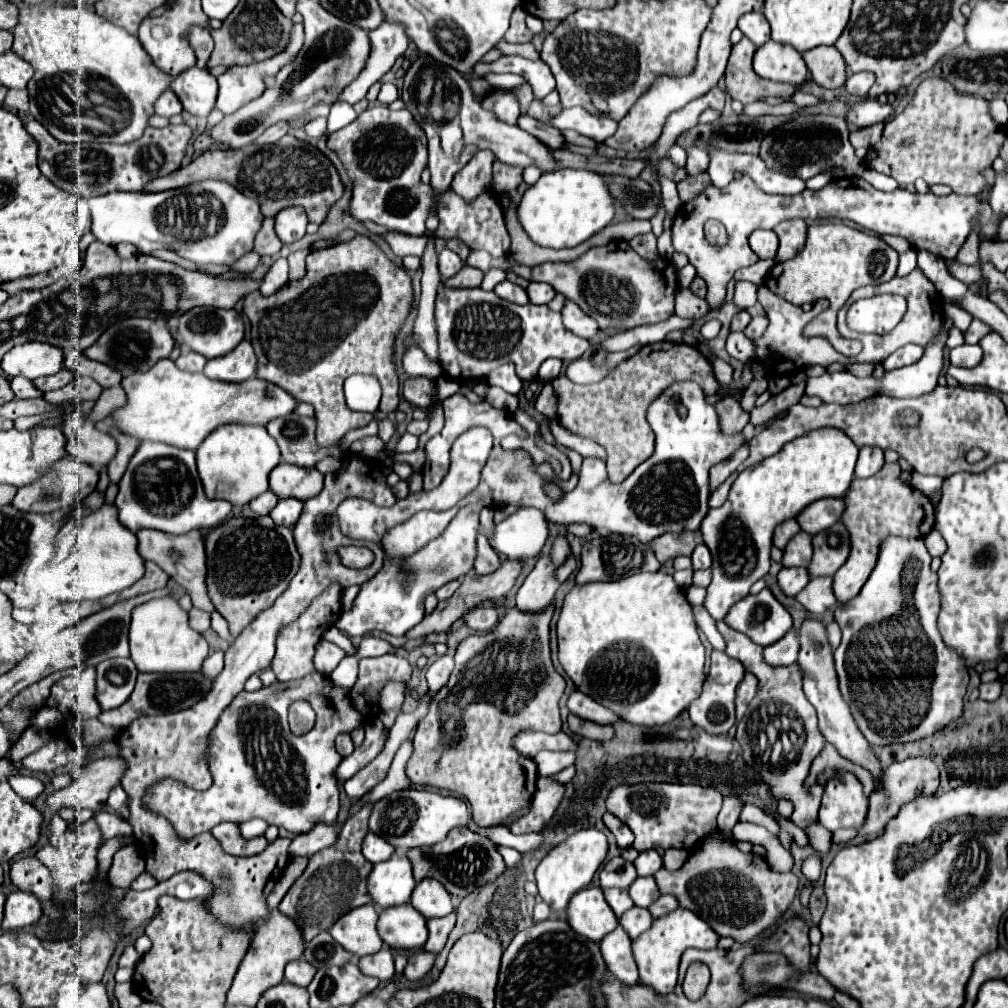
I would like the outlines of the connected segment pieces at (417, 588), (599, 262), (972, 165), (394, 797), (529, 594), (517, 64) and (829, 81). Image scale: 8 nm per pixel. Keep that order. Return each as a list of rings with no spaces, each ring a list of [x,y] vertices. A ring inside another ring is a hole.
[[[469,504],[461,508],[451,524],[445,528],[445,532],[431,540],[415,556],[407,558],[403,564],[385,564],[379,574],[361,584],[353,608],[349,612],[343,612],[335,626],[349,636],[365,636],[373,630],[387,632],[391,636],[405,636],[407,630],[423,620],[425,598],[443,584],[465,576],[473,568],[481,508],[481,504]],[[441,548],[451,548],[451,552],[441,552]]]
[[[615,240],[601,248],[591,248],[589,252],[585,252],[583,256],[579,256],[577,260],[571,260],[571,262],[537,264],[531,268],[531,280],[551,284],[567,300],[573,300],[581,310],[585,310],[591,318],[595,318],[601,332],[605,332],[609,336],[613,336],[615,332],[621,332],[621,330],[629,330],[639,324],[663,322],[669,316],[673,316],[673,298],[675,298],[675,290],[679,288],[675,266],[669,260],[659,258],[657,264],[649,262],[649,260],[641,258],[625,240]]]
[[[927,78],[905,110],[885,124],[881,140],[867,150],[865,166],[893,176],[899,186],[923,178],[929,186],[947,184],[955,194],[981,194],[987,184],[983,172],[991,168],[1005,140],[1005,126],[989,116],[987,100],[961,96],[947,80]],[[905,138],[913,140],[909,148],[901,148]]]
[[[399,790],[373,804],[369,816],[369,830],[393,844],[395,848],[409,850],[417,846],[431,846],[445,840],[449,830],[457,826],[467,826],[467,818],[467,802],[457,796],[443,796],[427,790]]]
[[[539,556],[535,568],[517,592],[517,608],[525,612],[539,612],[541,608],[549,606],[559,588],[555,572],[557,566],[553,564],[551,556]]]
[[[501,56],[497,62],[479,62],[473,76],[487,76],[489,72],[511,72],[529,80],[533,94],[545,98],[555,88],[555,78],[543,60],[529,60],[523,56]]]
[[[819,46],[801,54],[813,82],[823,88],[839,88],[847,80],[847,66],[835,46]]]

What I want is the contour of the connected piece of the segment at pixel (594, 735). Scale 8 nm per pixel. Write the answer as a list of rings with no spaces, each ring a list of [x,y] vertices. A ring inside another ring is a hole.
[[[569,714],[569,730],[573,734],[579,734],[583,738],[591,738],[591,740],[599,740],[599,742],[605,742],[605,740],[611,740],[613,738],[613,726],[603,726],[603,724],[595,724],[595,722],[589,722],[589,720],[583,720],[579,716],[573,716]]]

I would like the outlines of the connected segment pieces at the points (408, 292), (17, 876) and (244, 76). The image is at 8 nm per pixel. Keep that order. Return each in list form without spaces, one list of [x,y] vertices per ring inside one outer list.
[[[355,236],[349,242],[335,244],[323,250],[313,250],[307,256],[307,274],[301,280],[287,282],[273,296],[261,296],[261,292],[251,292],[243,298],[243,312],[251,320],[251,344],[259,358],[257,378],[281,386],[299,402],[311,404],[315,408],[317,420],[317,444],[333,446],[345,436],[345,432],[365,426],[373,420],[373,416],[369,414],[353,412],[347,408],[343,396],[343,382],[347,376],[377,376],[383,390],[379,408],[383,412],[397,410],[399,384],[395,366],[391,362],[391,348],[399,326],[409,314],[411,302],[413,290],[409,274],[403,268],[397,268],[367,236]]]
[[[25,856],[15,862],[11,862],[11,882],[33,896],[37,896],[41,902],[51,900],[53,888],[51,888],[51,876],[49,868],[41,864],[35,856]]]
[[[295,24],[291,44],[285,52],[251,66],[233,66],[229,72],[221,74],[219,80],[219,96],[215,108],[223,114],[233,114],[249,100],[261,96],[265,90],[265,76],[275,76],[281,66],[291,62],[291,58],[301,50],[303,46],[303,24]]]

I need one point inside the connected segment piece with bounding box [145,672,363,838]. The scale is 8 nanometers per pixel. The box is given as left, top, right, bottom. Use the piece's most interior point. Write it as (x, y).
(260, 770)

